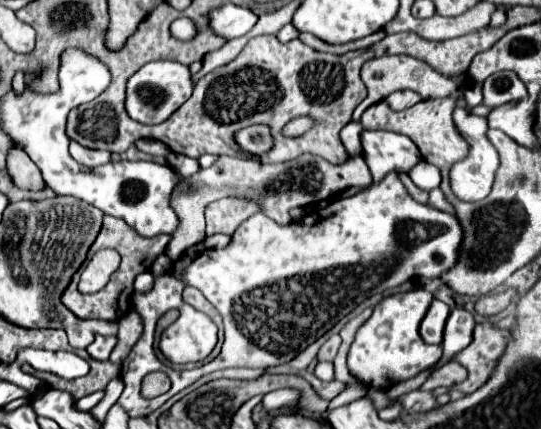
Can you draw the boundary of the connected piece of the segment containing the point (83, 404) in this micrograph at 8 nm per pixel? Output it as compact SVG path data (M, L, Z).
M101 390L101 392L95 392L95 394L89 394L89 396L83 396L83 398L79 398L79 400L77 400L77 404L75 404L75 406L77 406L79 410L85 410L85 412L87 412L87 410L95 408L95 406L101 402L101 398L103 398L103 396L105 396L105 392L103 392L103 390Z

